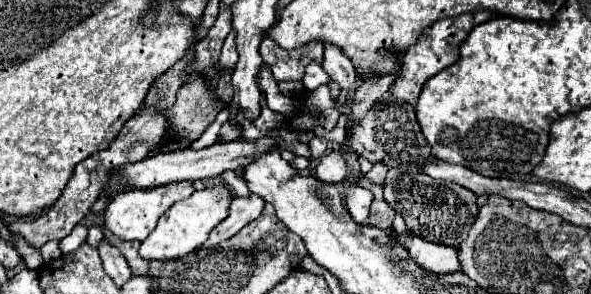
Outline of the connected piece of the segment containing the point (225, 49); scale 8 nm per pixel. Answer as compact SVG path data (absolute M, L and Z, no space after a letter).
M230 31L224 45L222 45L222 55L220 55L220 63L218 67L224 67L228 71L234 69L234 65L238 63L238 51L236 51L236 31Z

